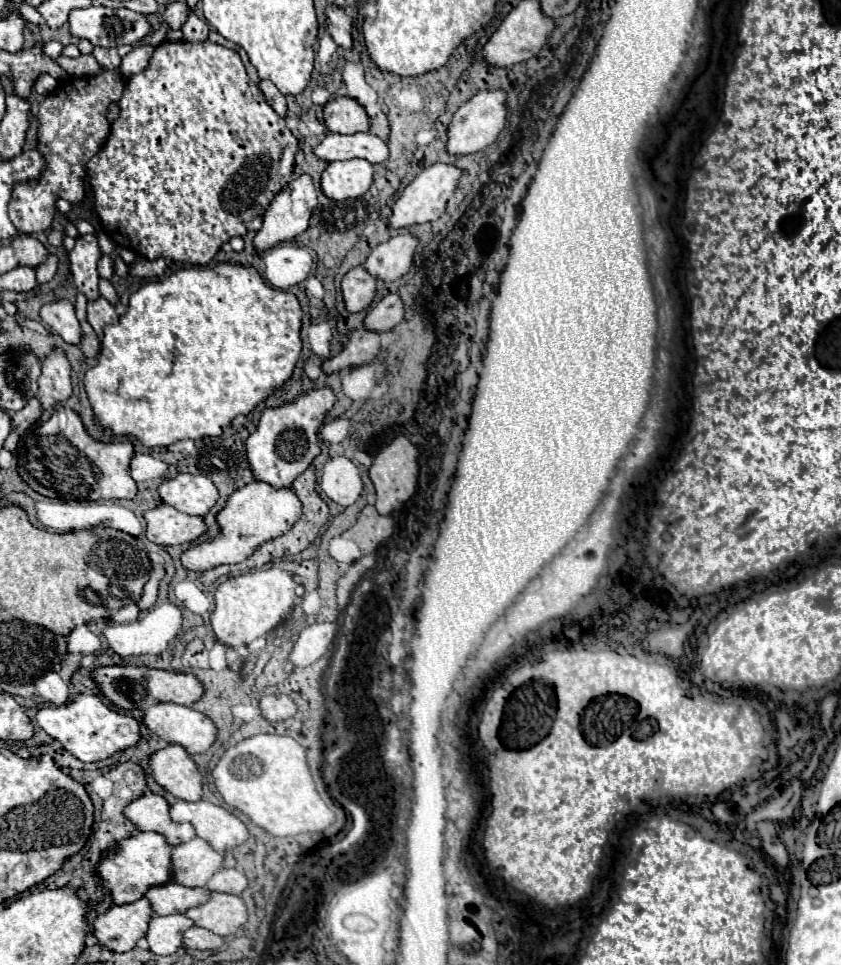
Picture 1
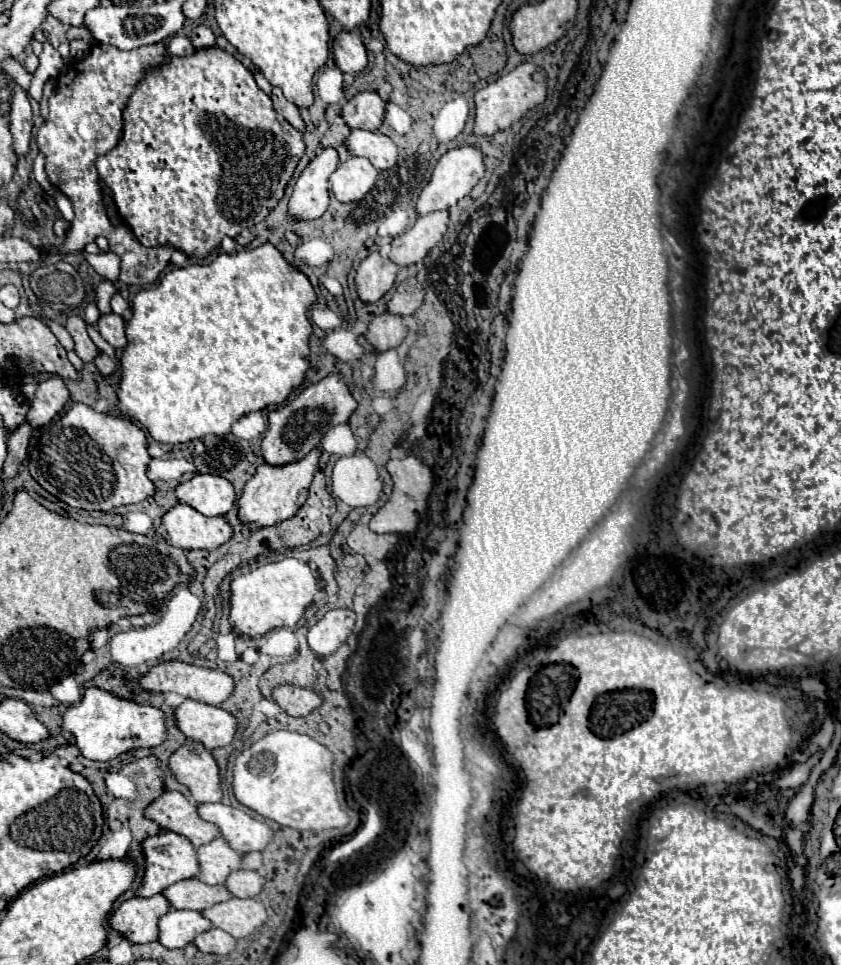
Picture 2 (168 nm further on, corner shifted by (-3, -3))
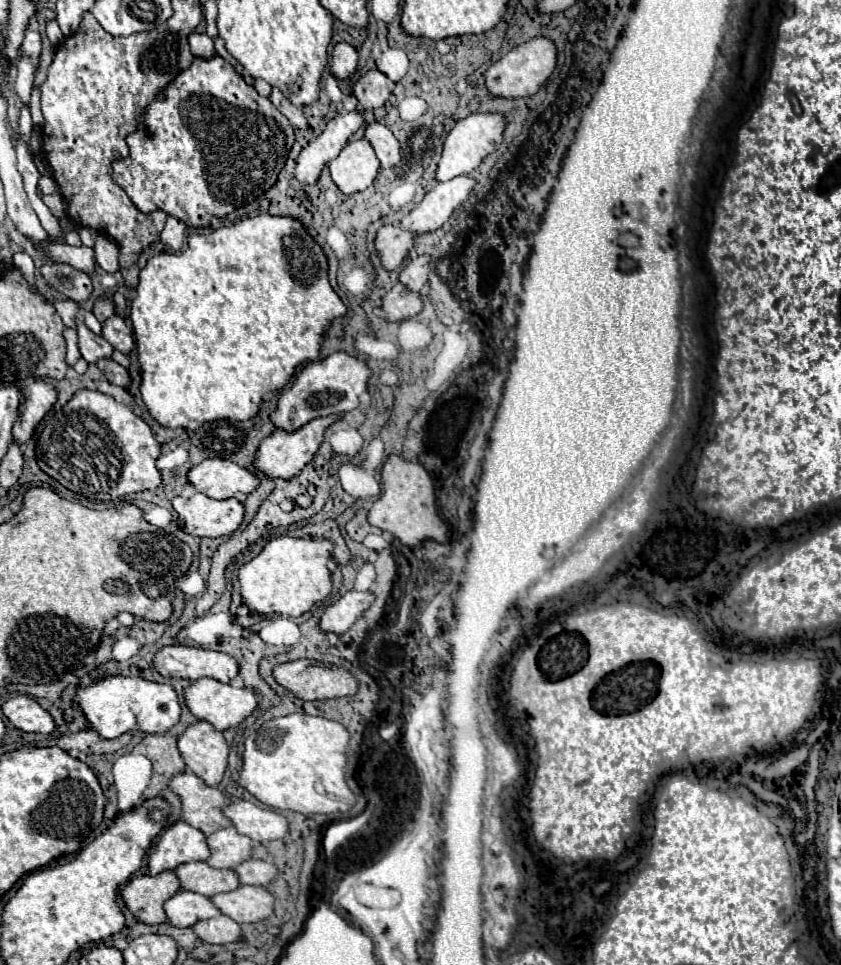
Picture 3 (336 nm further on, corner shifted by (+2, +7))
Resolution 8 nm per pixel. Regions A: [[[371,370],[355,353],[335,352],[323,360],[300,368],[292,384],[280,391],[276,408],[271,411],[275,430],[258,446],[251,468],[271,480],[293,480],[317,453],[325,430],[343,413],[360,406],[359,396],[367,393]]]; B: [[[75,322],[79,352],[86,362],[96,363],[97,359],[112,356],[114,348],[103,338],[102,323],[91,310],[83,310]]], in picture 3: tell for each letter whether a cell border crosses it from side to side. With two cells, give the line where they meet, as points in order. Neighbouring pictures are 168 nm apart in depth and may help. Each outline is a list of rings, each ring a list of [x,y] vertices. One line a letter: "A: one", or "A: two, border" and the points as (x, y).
A: two, border (339, 415), (332, 414), (325, 417), (316, 417), (291, 432), (275, 429)
B: two, border (82, 315), (84, 323), (92, 331), (101, 335)

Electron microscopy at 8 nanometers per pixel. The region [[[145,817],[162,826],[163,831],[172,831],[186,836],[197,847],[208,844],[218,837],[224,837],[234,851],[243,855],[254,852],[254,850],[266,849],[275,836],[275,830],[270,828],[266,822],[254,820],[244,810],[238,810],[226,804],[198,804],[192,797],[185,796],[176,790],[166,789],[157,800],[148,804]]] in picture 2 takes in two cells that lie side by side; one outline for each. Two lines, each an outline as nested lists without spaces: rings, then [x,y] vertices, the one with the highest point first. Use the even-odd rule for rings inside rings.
[[[166,789],[157,800],[148,804],[145,817],[162,826],[163,831],[182,834],[199,847],[221,837],[221,832],[218,826],[200,818],[198,806],[192,797]]]
[[[199,804],[198,815],[205,822],[218,826],[221,837],[230,843],[234,851],[248,854],[254,850],[264,850],[275,836],[275,830],[266,822],[254,820],[244,810],[226,804]]]

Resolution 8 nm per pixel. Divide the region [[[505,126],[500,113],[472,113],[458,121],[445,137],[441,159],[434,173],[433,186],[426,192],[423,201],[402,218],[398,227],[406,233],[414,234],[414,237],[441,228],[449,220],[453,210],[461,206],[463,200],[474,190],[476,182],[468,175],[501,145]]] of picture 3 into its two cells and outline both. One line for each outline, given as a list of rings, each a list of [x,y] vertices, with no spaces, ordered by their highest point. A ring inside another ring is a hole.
[[[472,113],[458,121],[445,137],[433,184],[469,175],[472,170],[478,168],[484,158],[501,145],[505,126],[506,123],[500,113]]]
[[[468,175],[433,184],[423,201],[402,218],[398,227],[406,233],[414,234],[414,237],[434,232],[433,230],[441,228],[449,220],[453,210],[470,196],[475,185],[474,178]]]

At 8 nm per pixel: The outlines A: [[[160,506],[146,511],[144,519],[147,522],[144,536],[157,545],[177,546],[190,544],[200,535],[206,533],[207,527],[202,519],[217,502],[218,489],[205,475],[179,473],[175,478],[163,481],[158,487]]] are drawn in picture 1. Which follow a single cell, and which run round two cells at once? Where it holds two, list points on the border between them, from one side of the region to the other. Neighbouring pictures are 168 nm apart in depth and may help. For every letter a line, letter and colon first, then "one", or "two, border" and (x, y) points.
A: two, border (160, 504), (168, 504), (182, 512), (198, 515), (201, 518)

